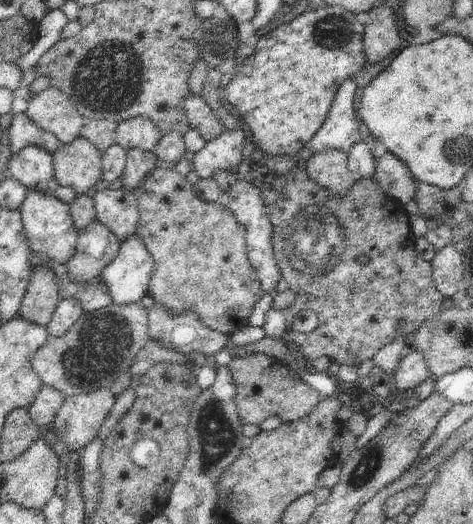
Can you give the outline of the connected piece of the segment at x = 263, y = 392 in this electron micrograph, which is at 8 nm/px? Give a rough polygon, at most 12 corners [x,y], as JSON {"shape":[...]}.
{"shape":[[232,358],[237,414],[307,416],[324,395],[278,358]]}

